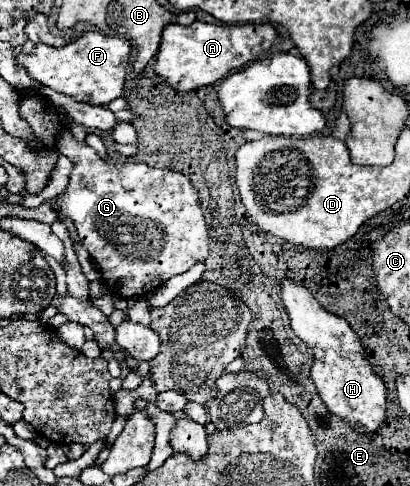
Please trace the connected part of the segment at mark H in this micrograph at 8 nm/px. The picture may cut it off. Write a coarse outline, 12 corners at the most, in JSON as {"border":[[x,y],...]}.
{"border":[[281,282],[329,412],[379,432],[387,390],[347,320]]}

